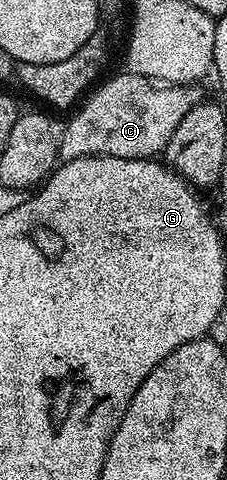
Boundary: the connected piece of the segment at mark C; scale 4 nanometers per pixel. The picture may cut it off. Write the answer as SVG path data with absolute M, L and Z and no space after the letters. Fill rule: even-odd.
M124 74L107 80L105 84L102 82L72 112L73 120L59 135L59 155L62 160L85 159L88 155L110 155L124 159L160 156L167 141L171 141L171 133L179 129L179 121L191 113L195 104L202 102L200 86L163 83L145 79L141 75Z

